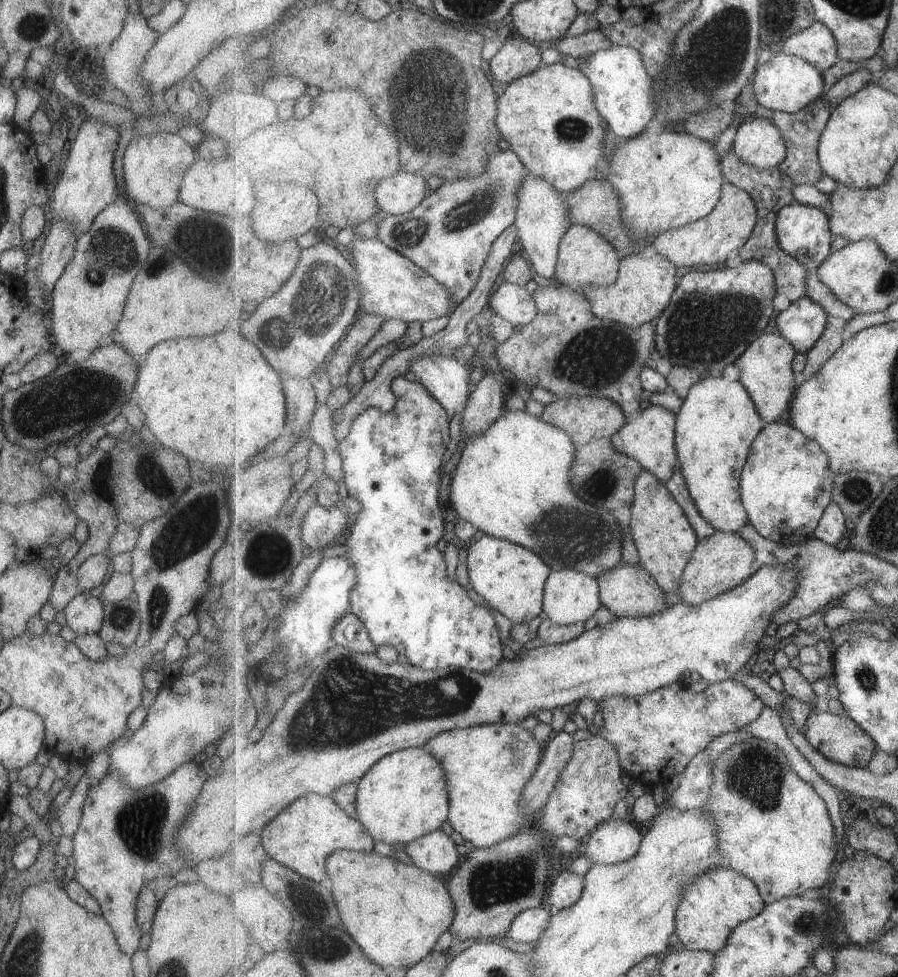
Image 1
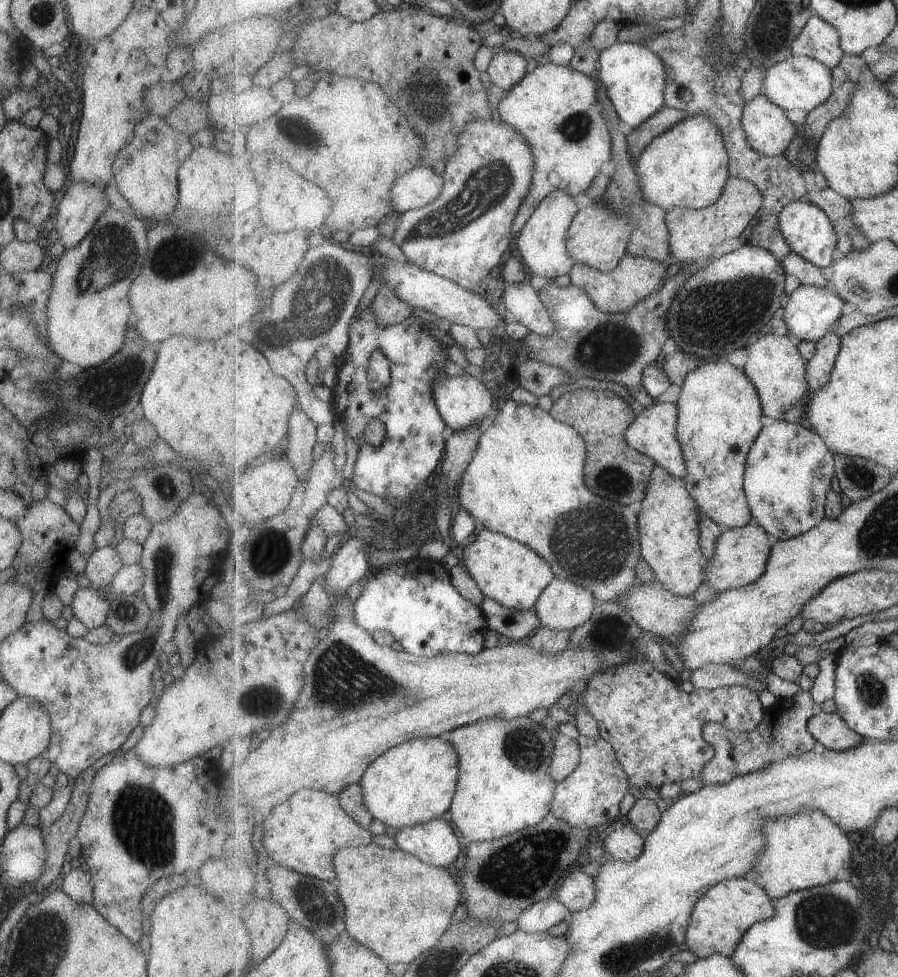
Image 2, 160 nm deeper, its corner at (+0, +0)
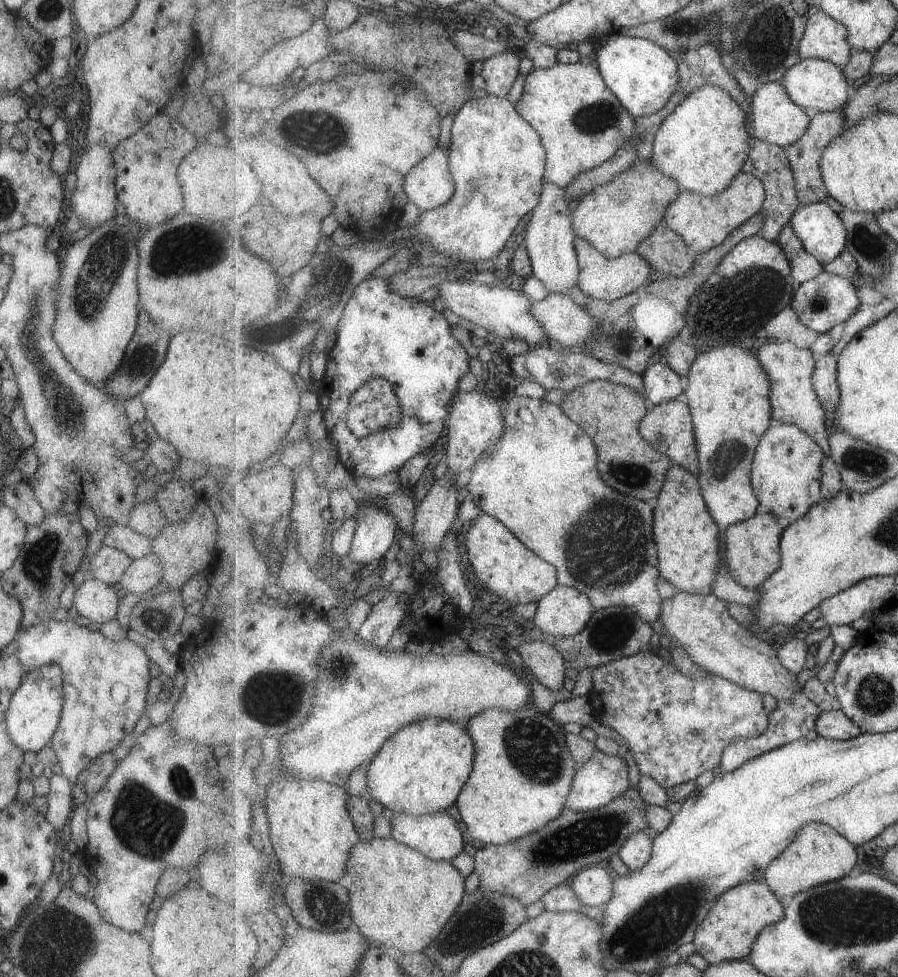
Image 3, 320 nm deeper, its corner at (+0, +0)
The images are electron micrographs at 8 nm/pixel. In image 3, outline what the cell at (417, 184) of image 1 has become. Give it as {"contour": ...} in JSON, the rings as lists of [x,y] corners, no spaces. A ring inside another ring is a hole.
{"contour":[[[437,146],[431,156],[407,174],[407,198],[420,210],[432,210],[447,204],[455,194],[450,155],[450,146]]]}

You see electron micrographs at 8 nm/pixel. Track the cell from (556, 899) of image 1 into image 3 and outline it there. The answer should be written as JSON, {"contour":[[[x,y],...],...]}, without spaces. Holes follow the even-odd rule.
{"contour":[[[598,864],[580,871],[569,882],[581,904],[601,910],[613,898],[613,880],[610,868]]]}

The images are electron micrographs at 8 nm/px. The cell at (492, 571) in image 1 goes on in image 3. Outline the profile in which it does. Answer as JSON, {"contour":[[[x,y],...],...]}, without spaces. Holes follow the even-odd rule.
{"contour":[[[481,514],[466,536],[468,559],[479,582],[494,595],[511,604],[542,601],[558,586],[558,571],[553,564],[530,550],[505,524],[489,514]]]}

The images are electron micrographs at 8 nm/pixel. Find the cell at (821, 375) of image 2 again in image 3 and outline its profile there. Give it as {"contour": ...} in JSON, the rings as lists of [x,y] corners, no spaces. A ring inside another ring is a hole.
{"contour":[[[833,352],[822,355],[816,360],[814,373],[814,386],[818,392],[819,401],[827,413],[828,419],[833,415],[839,402],[841,402],[841,392],[838,382],[838,355]]]}

